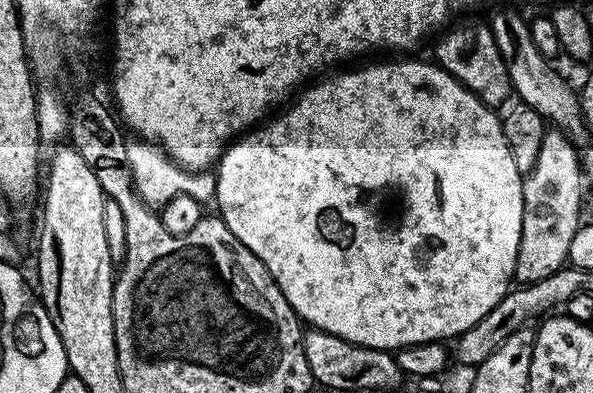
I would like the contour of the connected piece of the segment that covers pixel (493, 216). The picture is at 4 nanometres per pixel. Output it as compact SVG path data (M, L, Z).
M376 58L373 59L376 60L373 64L364 64L361 68L352 68L349 72L340 72L337 76L330 77L329 80L317 79L312 82L317 82L317 84L309 83L299 93L299 95L301 94L300 97L297 95L283 111L276 114L281 114L281 116L273 115L271 119L261 123L255 130L249 131L229 144L214 168L216 177L214 199L216 199L217 206L220 207L218 209L220 219L224 221L224 224L230 230L230 234L234 234L234 238L238 238L238 242L242 242L242 246L246 246L246 250L250 250L260 259L262 266L266 266L266 270L270 270L278 290L282 290L286 302L295 310L301 321L305 325L323 332L329 332L338 338L346 338L346 342L354 342L367 348L382 348L385 350L399 350L409 348L415 344L434 342L435 340L448 342L461 336L466 330L470 330L470 326L474 326L474 322L486 318L486 314L490 314L490 310L494 310L494 306L498 306L501 298L513 287L516 263L518 262L518 242L522 238L522 186L524 185L524 176L518 170L518 166L514 166L514 154L510 154L510 146L504 137L504 125L501 117L493 109L487 108L470 90L466 90L462 86L462 82L458 82L445 68L440 67L431 59L428 59L429 61L408 59L412 58Z

